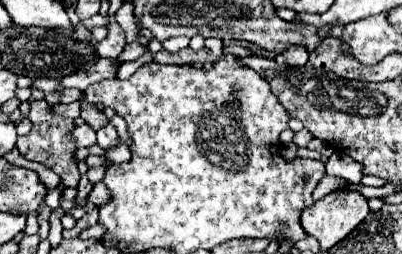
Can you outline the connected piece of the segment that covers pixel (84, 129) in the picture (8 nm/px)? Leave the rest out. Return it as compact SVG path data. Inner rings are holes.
M82 124L72 130L72 138L76 140L76 148L88 148L96 142L96 132L88 124Z

